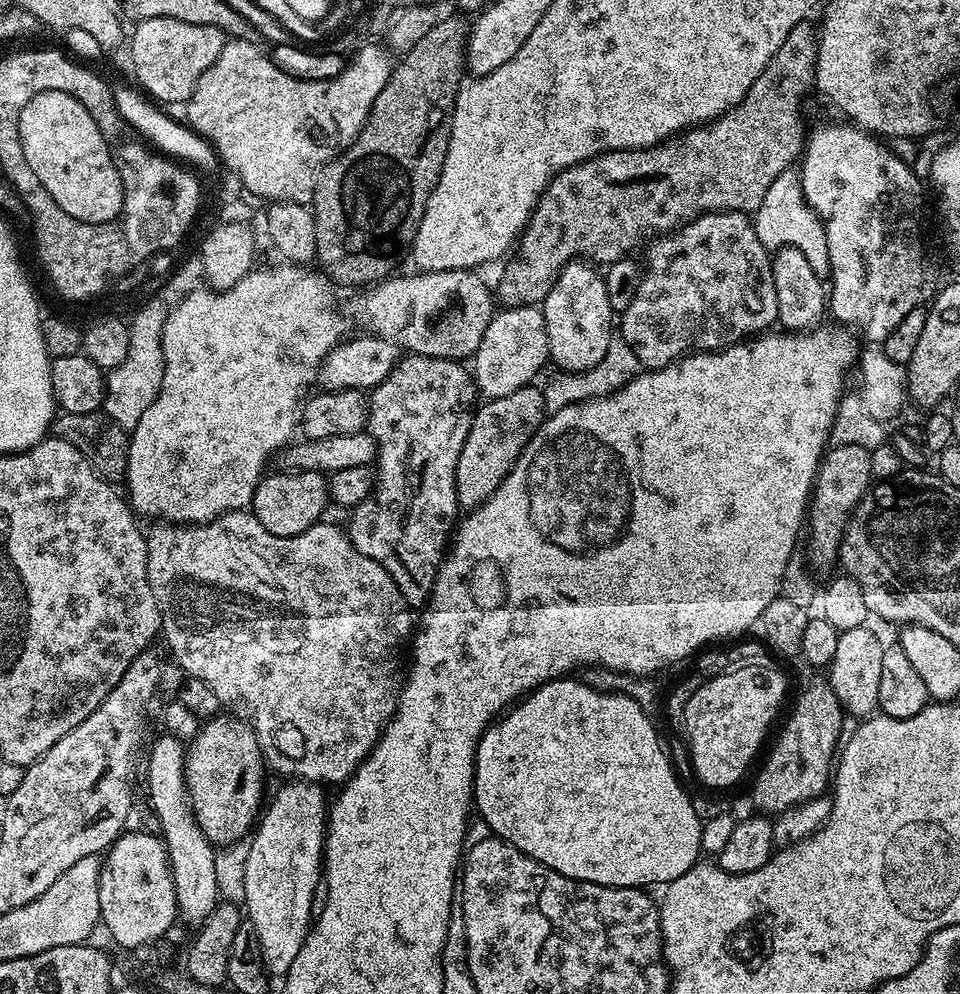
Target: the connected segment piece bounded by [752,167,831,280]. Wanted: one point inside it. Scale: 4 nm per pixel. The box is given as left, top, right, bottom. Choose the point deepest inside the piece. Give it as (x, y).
(784, 220)

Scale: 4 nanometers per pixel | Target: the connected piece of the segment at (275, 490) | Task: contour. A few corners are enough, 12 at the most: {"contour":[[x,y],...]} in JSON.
{"contour":[[273,471],[250,511],[275,536],[320,523],[322,472]]}

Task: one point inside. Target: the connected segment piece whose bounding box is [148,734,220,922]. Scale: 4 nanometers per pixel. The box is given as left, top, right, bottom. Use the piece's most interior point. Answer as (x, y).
(192, 857)

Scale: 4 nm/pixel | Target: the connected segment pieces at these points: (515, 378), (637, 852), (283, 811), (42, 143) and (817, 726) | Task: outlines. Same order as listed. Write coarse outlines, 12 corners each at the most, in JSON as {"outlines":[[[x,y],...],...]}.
{"outlines":[[[539,307],[492,317],[470,371],[481,397],[531,385],[549,363]],[[547,680],[476,743],[493,836],[667,886],[702,822],[634,698]],[[284,782],[263,809],[242,908],[269,977],[314,920],[329,801]],[[62,90],[22,108],[22,154],[83,224],[109,224],[126,186],[109,137]],[[828,682],[797,698],[752,784],[761,813],[829,791],[846,711]]]}

